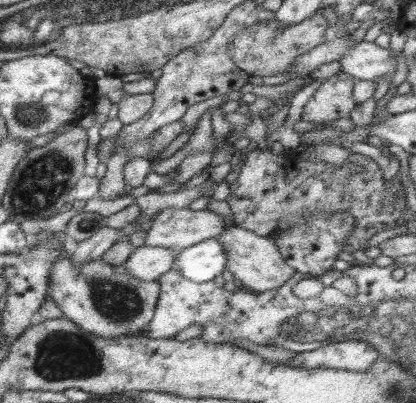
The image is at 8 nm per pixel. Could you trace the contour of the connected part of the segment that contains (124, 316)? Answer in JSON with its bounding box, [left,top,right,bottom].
[48,251,160,338]

